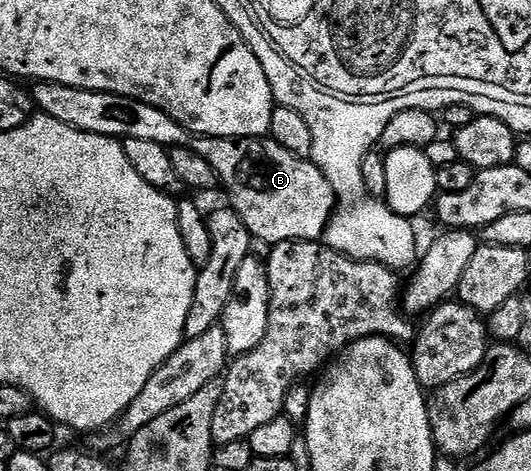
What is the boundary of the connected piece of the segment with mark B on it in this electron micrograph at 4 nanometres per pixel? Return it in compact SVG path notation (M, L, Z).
M50 81L36 82L31 92L34 106L44 116L59 119L59 123L67 123L67 127L75 127L75 131L118 139L144 139L166 147L187 146L191 151L195 151L195 155L203 155L203 159L207 159L207 163L215 167L215 175L220 188L222 190L225 188L225 193L229 196L228 204L237 212L239 219L243 219L249 236L257 241L266 241L272 247L280 241L316 241L324 238L325 228L335 212L335 198L331 183L312 160L291 155L291 151L284 149L278 141L265 137L191 136L188 129L175 123L171 115L159 111L159 107L151 107L151 103L143 103L139 99L131 99L114 93L76 89Z

